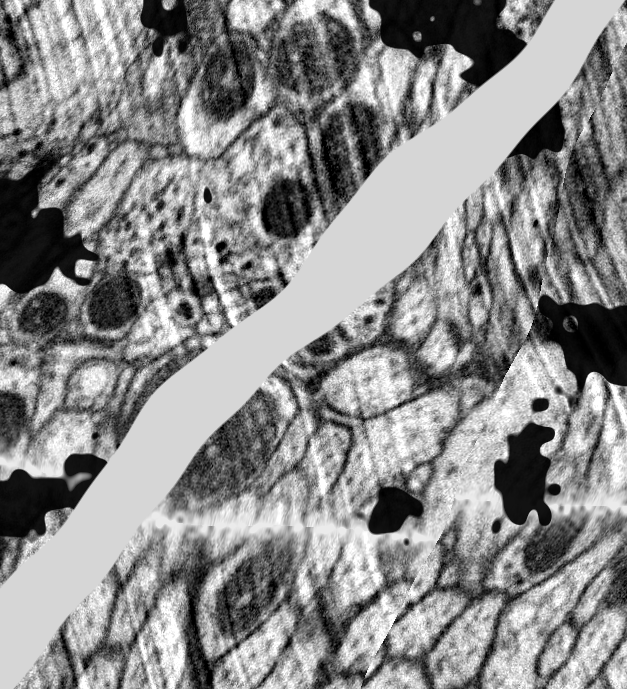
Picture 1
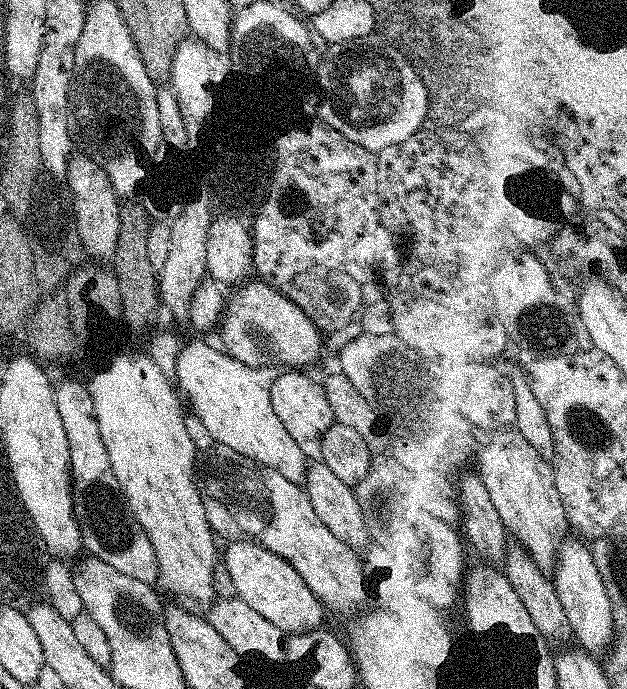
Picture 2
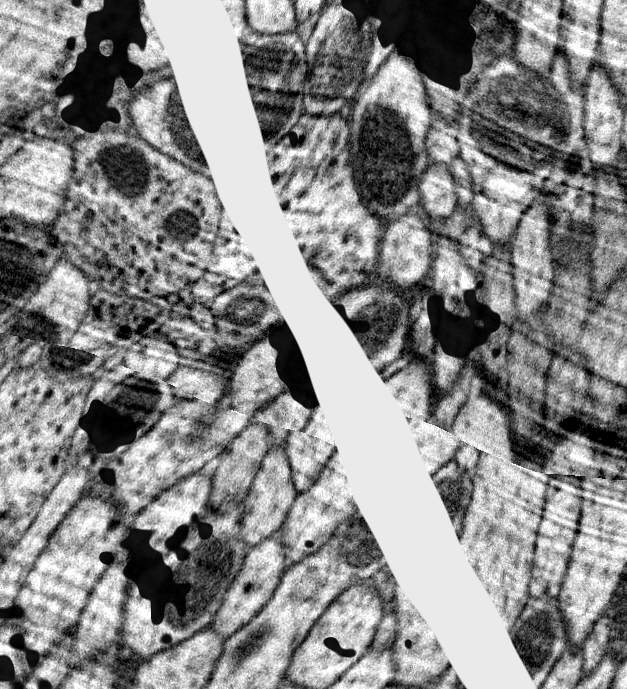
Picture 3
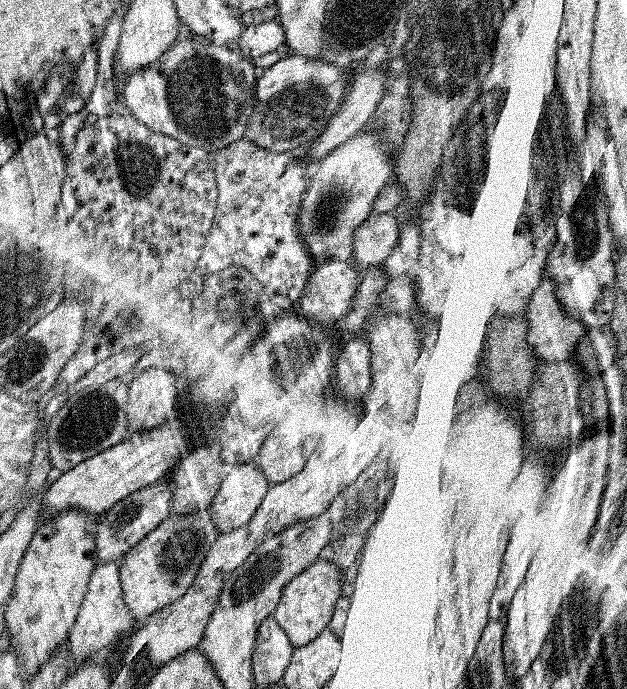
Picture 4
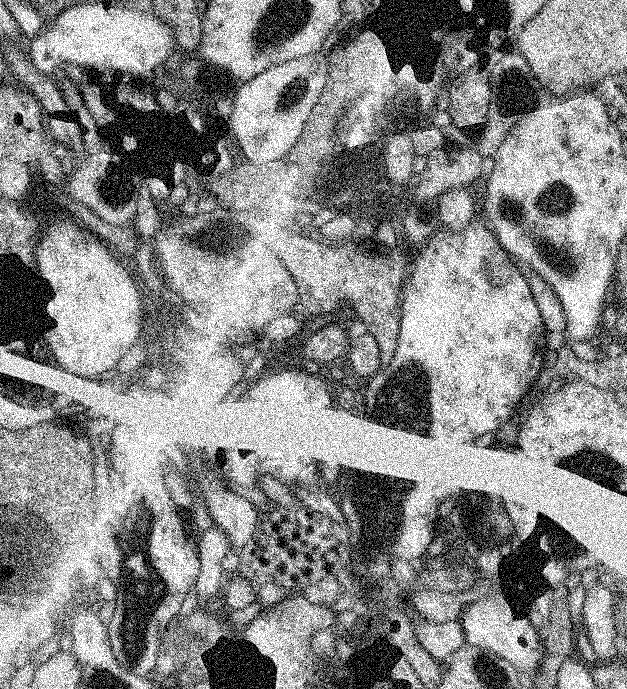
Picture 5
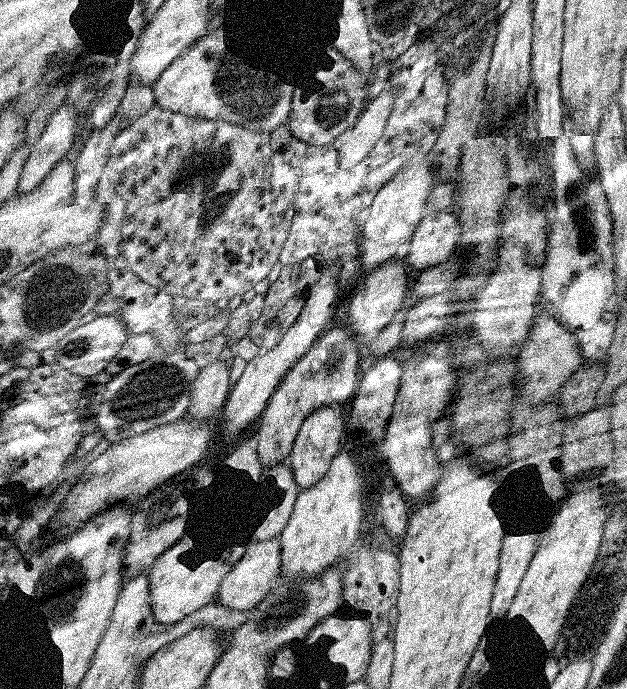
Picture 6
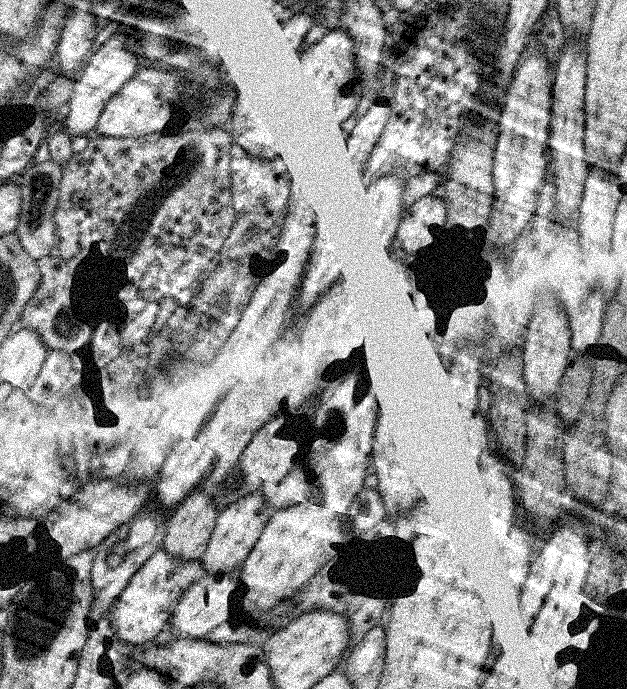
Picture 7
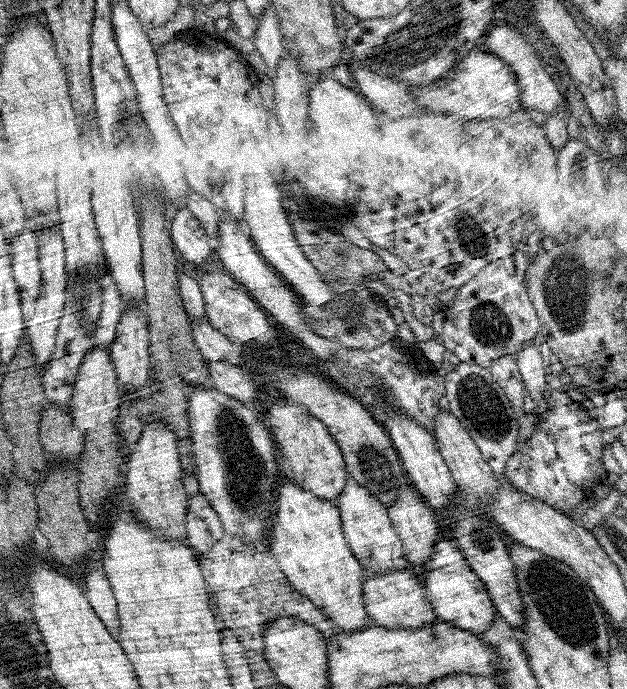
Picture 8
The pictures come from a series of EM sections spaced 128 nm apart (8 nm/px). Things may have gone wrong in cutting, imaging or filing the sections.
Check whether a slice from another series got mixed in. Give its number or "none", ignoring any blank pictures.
5

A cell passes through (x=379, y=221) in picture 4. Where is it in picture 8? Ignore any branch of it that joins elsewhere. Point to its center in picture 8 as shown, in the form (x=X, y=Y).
(x=184, y=232)

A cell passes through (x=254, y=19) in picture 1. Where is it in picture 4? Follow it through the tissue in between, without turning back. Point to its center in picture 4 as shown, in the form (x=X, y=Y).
(x=201, y=10)

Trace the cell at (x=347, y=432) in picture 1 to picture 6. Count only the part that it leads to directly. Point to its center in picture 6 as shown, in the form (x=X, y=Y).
(x=315, y=445)

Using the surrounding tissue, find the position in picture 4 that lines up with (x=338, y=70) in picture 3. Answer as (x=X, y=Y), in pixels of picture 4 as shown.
(x=304, y=113)

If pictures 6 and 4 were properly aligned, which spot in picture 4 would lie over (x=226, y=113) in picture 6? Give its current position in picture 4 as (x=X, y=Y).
(x=178, y=126)

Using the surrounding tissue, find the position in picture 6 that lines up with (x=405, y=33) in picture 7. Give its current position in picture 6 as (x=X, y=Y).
(x=392, y=66)

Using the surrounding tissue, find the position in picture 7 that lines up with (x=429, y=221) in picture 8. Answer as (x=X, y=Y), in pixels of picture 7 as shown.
(x=168, y=227)

